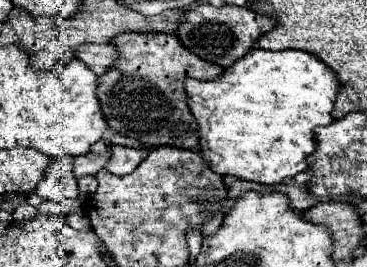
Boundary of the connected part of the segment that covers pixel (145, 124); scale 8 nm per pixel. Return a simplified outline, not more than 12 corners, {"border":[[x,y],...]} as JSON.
{"border":[[125,32],[99,78],[109,126],[145,146],[199,148],[185,80],[221,66],[175,34]]}

